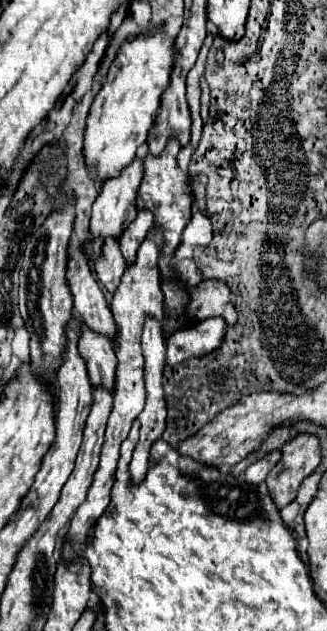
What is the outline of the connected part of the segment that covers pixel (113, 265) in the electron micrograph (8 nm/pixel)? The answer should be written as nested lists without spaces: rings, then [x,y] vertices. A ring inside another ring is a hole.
[[[107,236],[105,238],[105,244],[103,244],[103,256],[101,260],[97,260],[95,264],[95,274],[97,274],[97,280],[109,290],[109,292],[115,292],[117,284],[119,284],[119,278],[121,274],[125,272],[125,258],[121,254],[121,248],[119,248],[119,240],[115,236]]]

